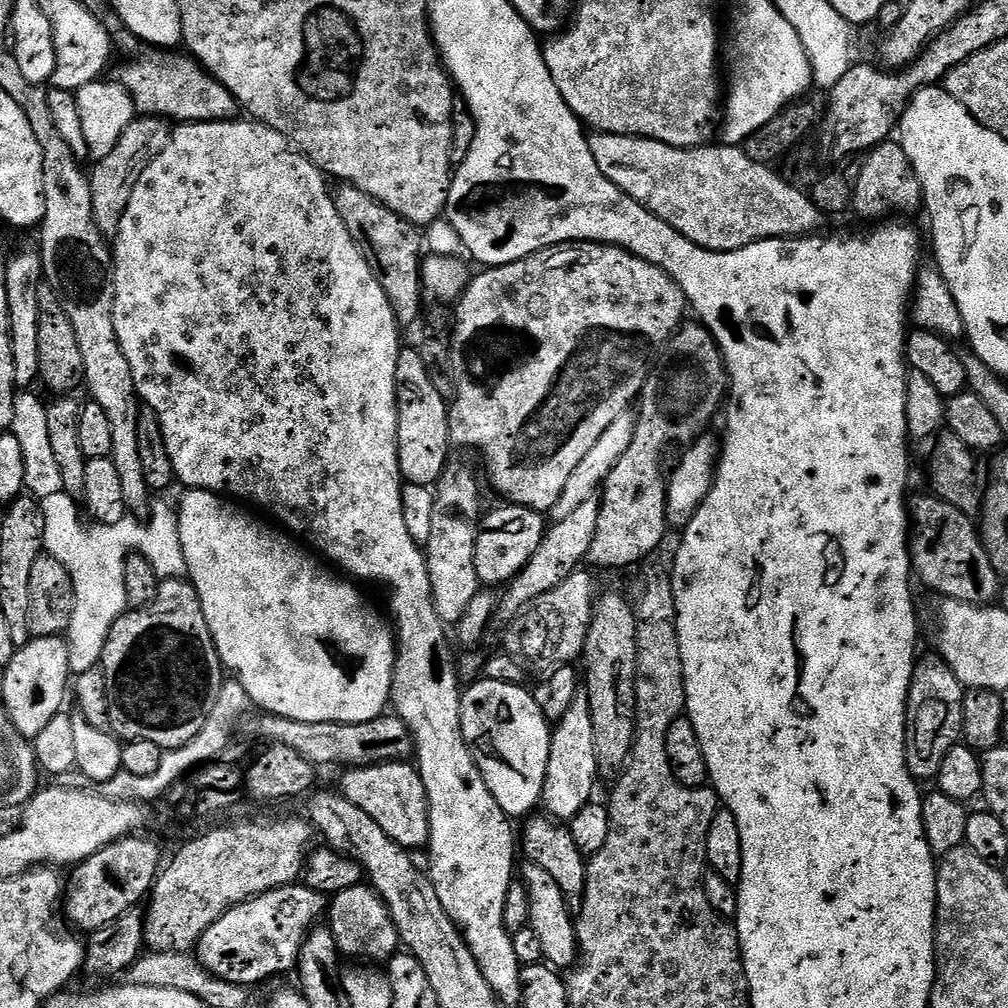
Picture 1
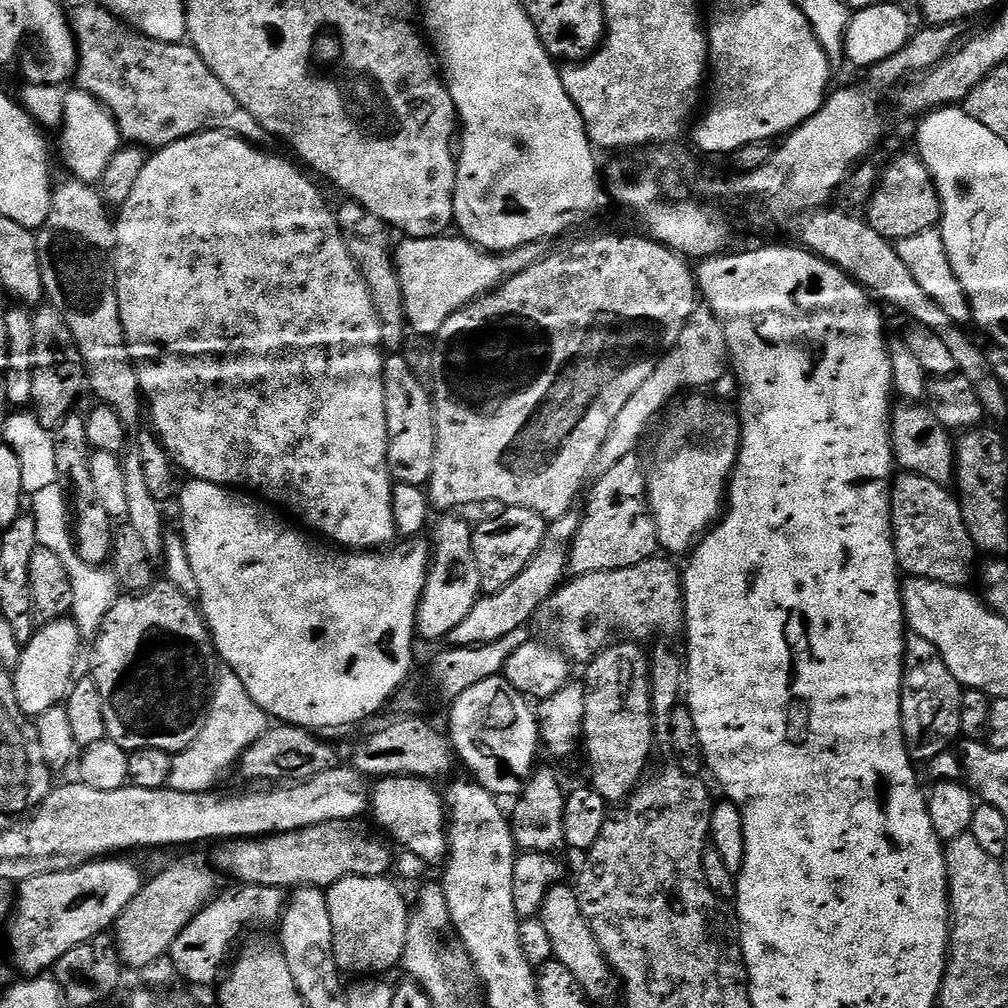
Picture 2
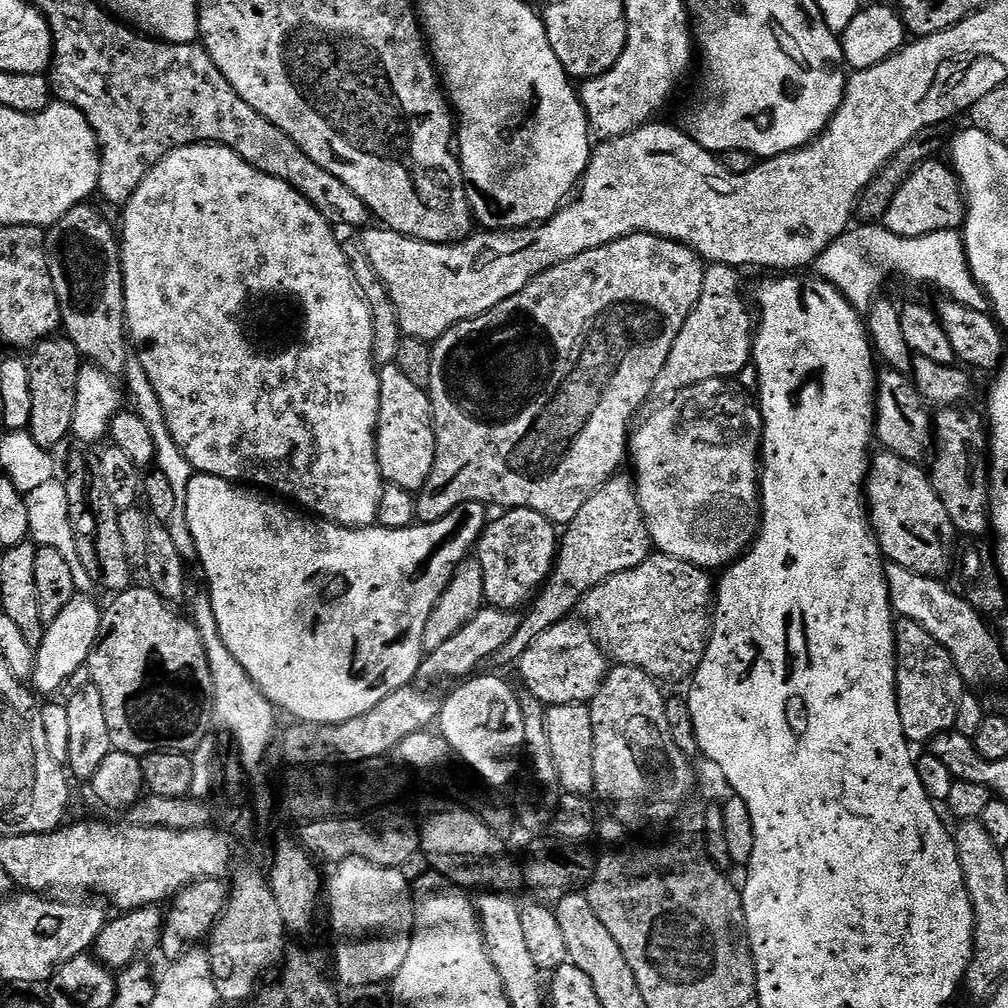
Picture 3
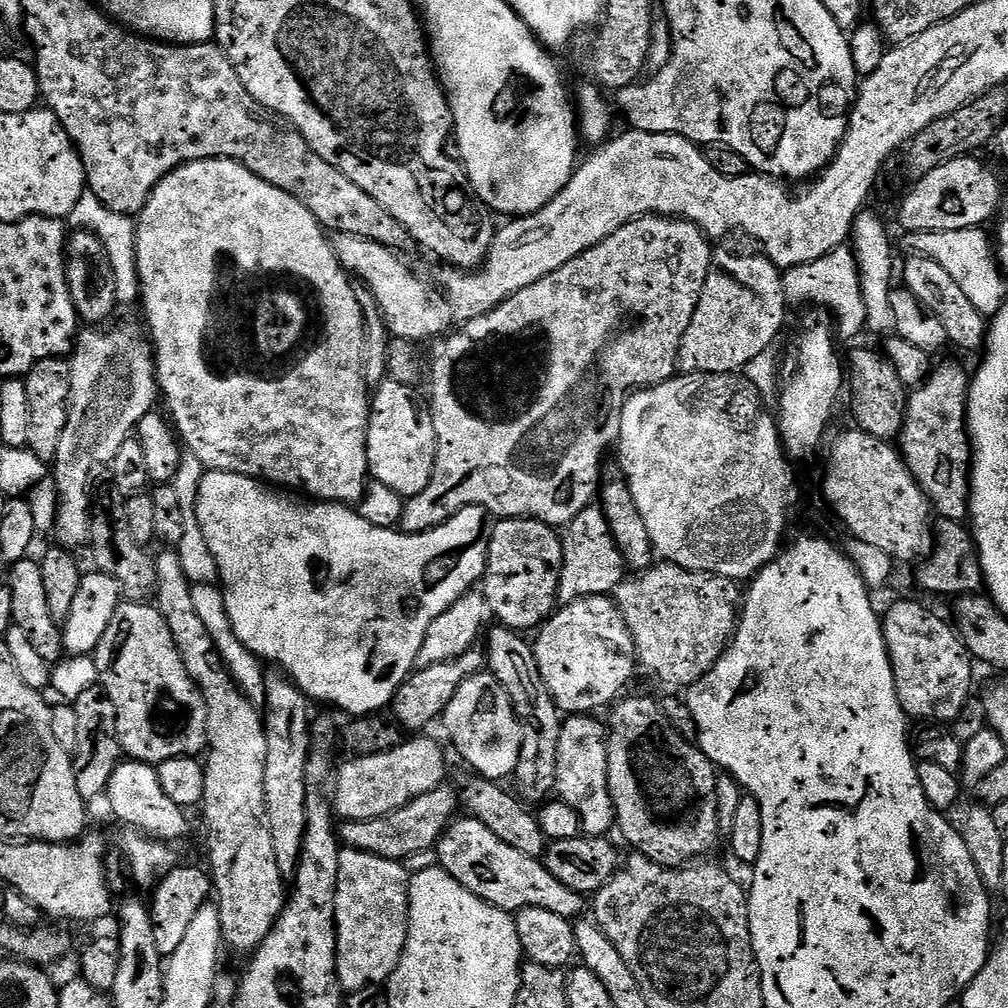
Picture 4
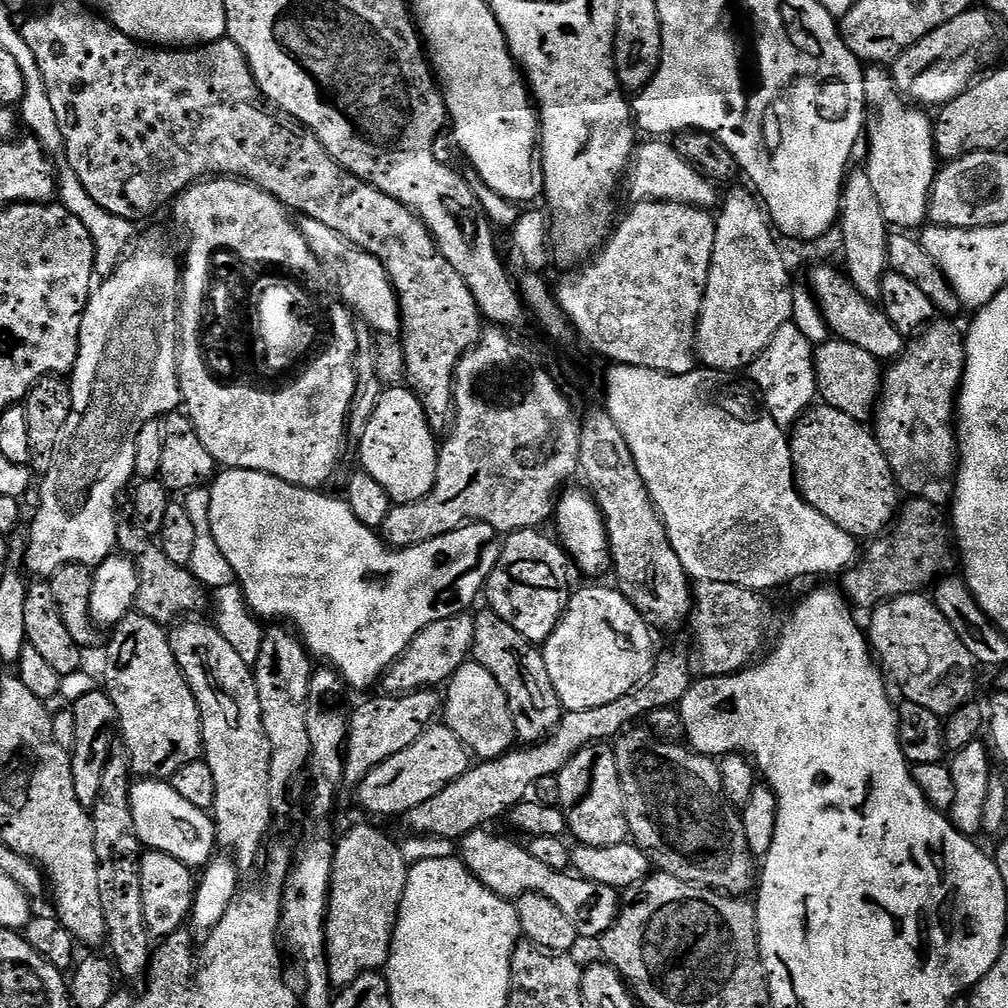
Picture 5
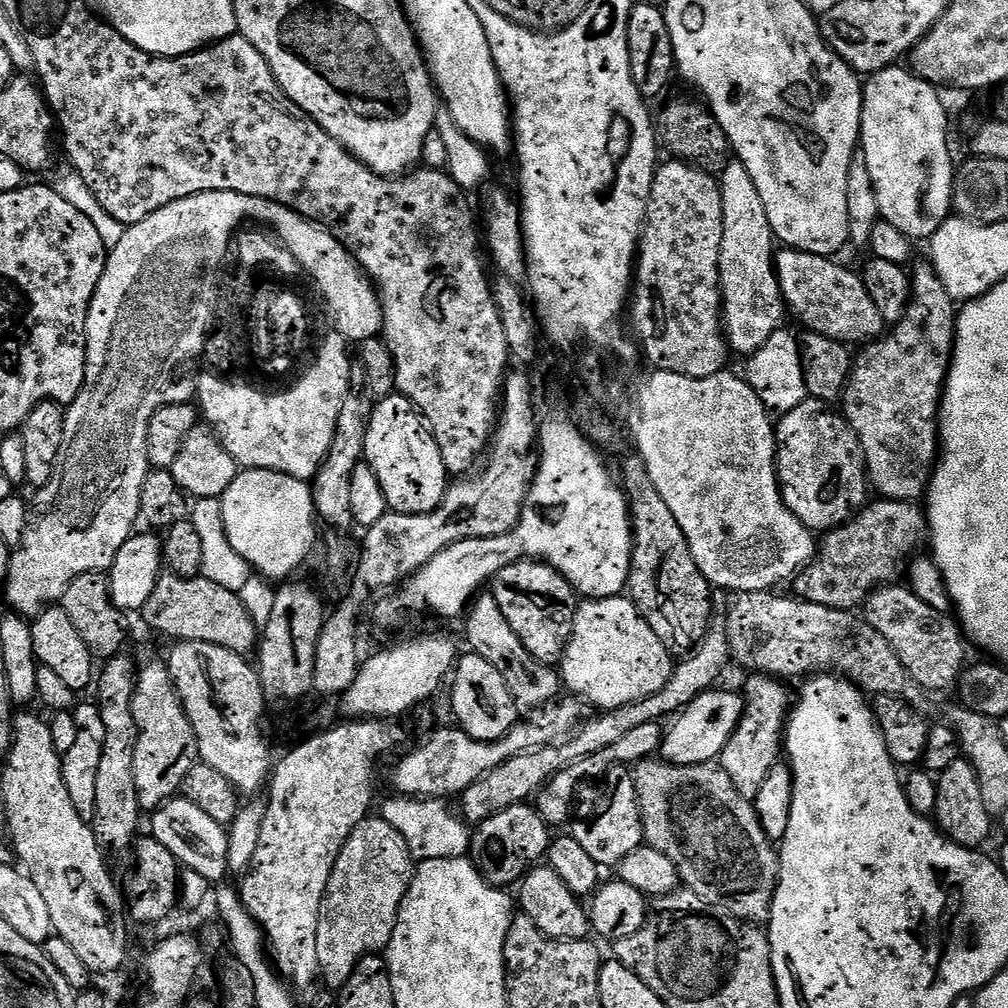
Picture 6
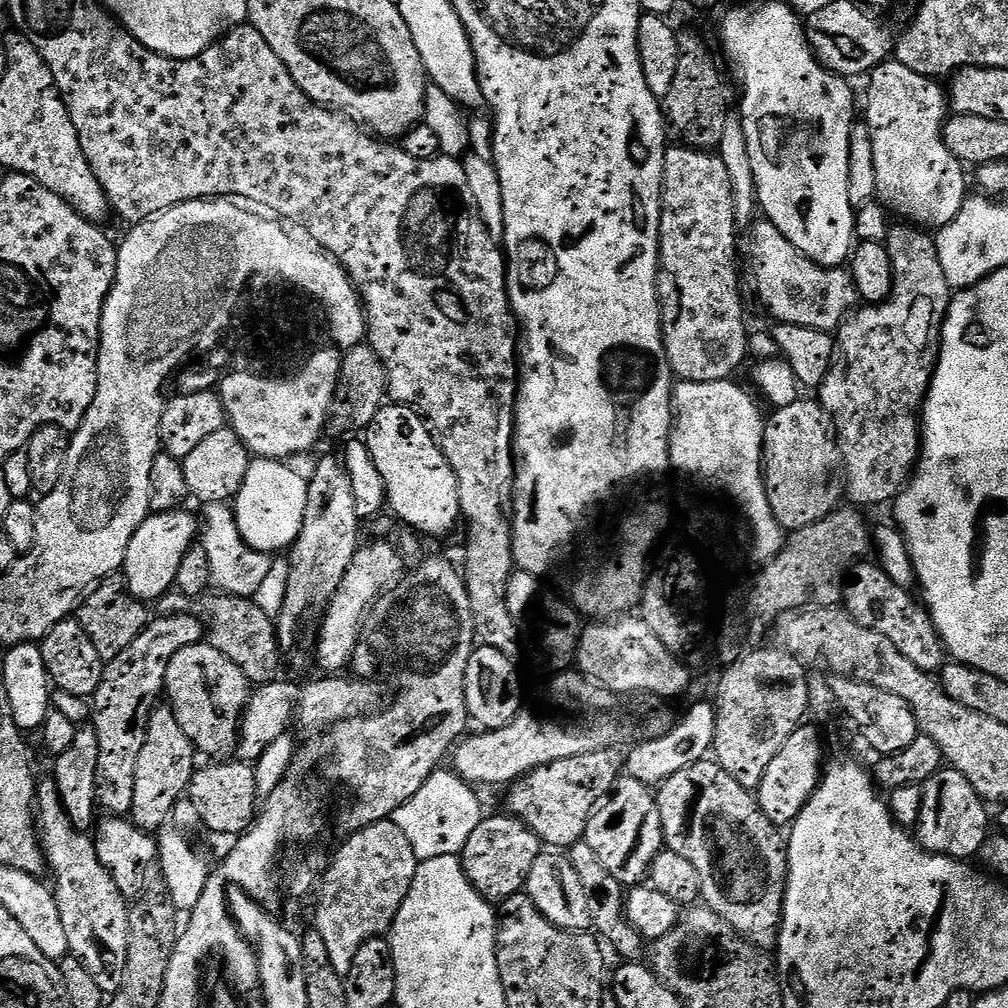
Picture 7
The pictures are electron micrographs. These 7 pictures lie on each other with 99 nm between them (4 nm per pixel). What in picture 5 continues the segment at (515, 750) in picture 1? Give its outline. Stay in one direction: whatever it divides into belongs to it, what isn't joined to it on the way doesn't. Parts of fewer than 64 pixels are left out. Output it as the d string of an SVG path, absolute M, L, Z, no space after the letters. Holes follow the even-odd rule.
M469 662L461 666L451 680L446 685L446 699L442 704L442 716L446 721L446 726L459 738L473 757L480 760L497 760L499 756L505 756L506 753L513 751L517 743L514 722L510 714L510 706L506 702L506 694L502 694L502 686L494 682L494 674L486 670L481 664Z

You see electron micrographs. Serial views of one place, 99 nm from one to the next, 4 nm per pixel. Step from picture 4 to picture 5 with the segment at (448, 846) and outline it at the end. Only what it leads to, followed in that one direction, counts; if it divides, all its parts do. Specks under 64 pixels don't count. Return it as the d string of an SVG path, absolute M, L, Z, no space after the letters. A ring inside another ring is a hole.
M481 830L466 834L458 844L458 856L464 865L494 894L504 897L505 900L516 901L522 894L533 892L542 894L542 898L550 898L576 931L577 937L595 941L604 935L606 930L620 914L622 896L619 891L610 886L602 886L598 882L584 880L571 871L550 870L539 858L534 858L523 843L515 844L504 836L495 836L492 830Z

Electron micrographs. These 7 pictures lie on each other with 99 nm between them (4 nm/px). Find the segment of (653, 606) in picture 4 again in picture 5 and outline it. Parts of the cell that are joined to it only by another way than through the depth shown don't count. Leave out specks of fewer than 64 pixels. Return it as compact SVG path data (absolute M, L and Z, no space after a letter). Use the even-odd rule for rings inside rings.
M695 581L690 628L692 624L692 636L696 639L695 659L704 676L729 676L732 672L741 672L765 651L772 612L760 596L763 595L759 591L730 582Z

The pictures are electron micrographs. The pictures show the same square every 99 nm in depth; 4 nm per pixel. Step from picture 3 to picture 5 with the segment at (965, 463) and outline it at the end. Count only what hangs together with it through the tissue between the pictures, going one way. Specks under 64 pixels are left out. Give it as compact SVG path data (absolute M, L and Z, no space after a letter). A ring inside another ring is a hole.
M937 318L904 345L904 352L883 369L880 394L874 413L874 435L901 493L909 497L947 505L954 496L958 471L958 436L954 431L954 401L964 379L964 337L948 318Z

